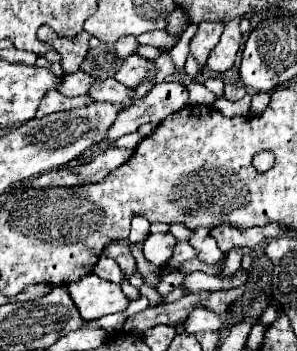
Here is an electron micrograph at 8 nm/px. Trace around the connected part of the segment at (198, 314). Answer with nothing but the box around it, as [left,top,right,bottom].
[184,309,228,333]

